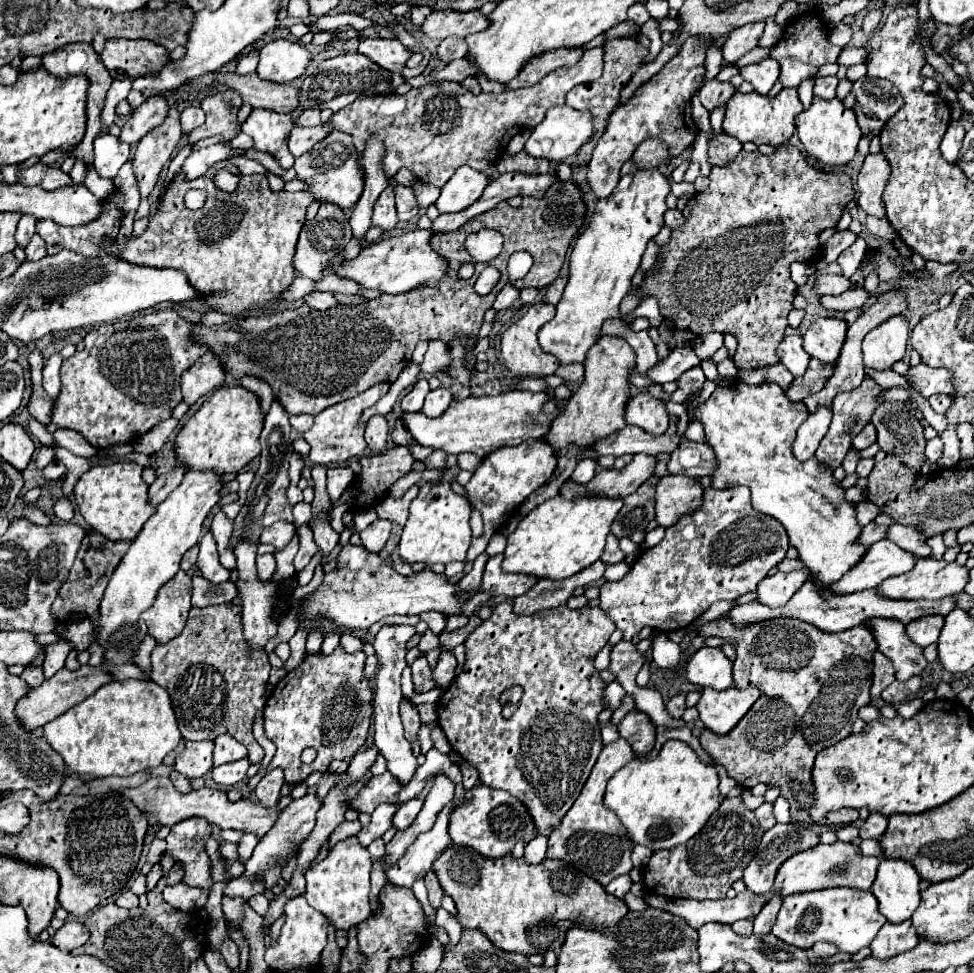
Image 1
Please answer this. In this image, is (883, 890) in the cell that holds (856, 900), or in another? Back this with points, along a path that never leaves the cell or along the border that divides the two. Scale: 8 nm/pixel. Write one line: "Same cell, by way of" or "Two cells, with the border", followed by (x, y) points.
Two cells, with the border (871, 890), (871, 893), (875, 895), (877, 901), (879, 902), (879, 911), (887, 918), (887, 921)

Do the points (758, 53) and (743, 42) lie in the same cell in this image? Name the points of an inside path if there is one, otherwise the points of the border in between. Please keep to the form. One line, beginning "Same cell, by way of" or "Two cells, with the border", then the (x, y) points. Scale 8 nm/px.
Two cells, with the border (735, 64), (738, 60), (741, 60), (741, 57), (743, 57), (743, 55), (749, 54), (753, 49), (755, 49), (755, 47), (758, 46)

